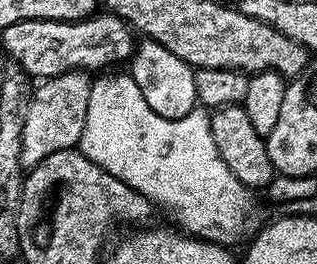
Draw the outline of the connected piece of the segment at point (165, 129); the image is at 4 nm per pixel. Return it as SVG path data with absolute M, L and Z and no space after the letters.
M130 73L107 75L103 83L92 82L91 91L83 135L77 146L85 157L89 157L89 161L101 165L101 169L125 181L125 185L137 189L137 193L150 199L152 204L159 206L160 203L175 211L179 218L178 226L200 239L224 245L246 244L259 234L261 223L255 220L259 203L251 196L254 195L252 188L241 185L241 181L229 173L229 165L221 161L221 153L217 153L217 141L213 141L211 116L206 110L193 110L180 119L161 117L149 109L145 97L141 97L141 89L137 89L137 81L133 81Z

